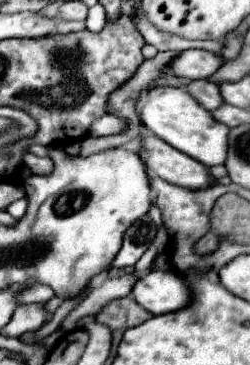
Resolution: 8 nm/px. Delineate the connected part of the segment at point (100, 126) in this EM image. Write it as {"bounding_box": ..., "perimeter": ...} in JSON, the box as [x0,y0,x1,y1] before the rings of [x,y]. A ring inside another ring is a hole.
{"bounding_box":[89,115,123,137],"perimeter":[[[105,115],[101,119],[97,119],[91,129],[89,129],[89,135],[95,137],[95,135],[111,135],[115,131],[121,131],[123,129],[123,121],[117,119],[117,117],[111,117],[111,115]]]}

